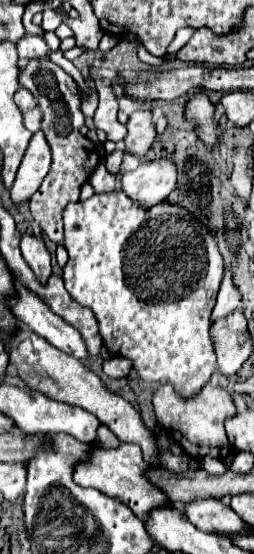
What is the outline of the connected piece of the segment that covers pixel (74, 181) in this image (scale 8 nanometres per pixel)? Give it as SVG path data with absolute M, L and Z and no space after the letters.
M34 58L26 62L26 68L20 70L18 76L20 86L28 88L42 110L42 130L46 134L46 140L52 148L52 168L40 188L30 198L30 212L34 220L40 224L42 232L58 244L62 240L62 210L70 202L78 202L80 198L80 186L90 178L96 164L100 162L98 148L80 134L80 128L84 126L84 114L80 110L82 92L78 84L68 76L60 66L56 66L50 58Z

